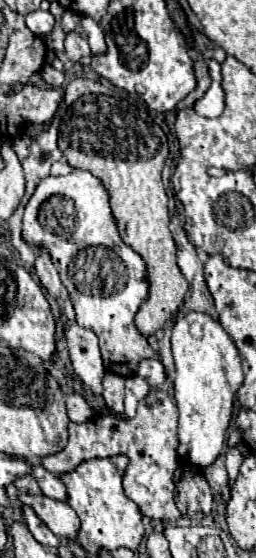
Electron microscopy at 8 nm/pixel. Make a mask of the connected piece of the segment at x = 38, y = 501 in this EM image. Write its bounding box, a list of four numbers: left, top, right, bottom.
[20,494,80,542]

